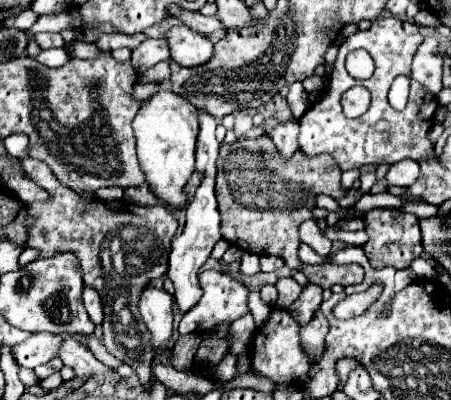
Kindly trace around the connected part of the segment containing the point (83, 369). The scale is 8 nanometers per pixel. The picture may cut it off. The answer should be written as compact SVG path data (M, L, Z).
M63 336L63 344L59 348L59 354L57 354L65 366L71 366L75 370L75 376L83 378L83 376L89 376L89 378L95 378L95 376L105 376L107 372L115 372L115 368L99 362L93 352L83 346L79 340L75 340L73 336Z

